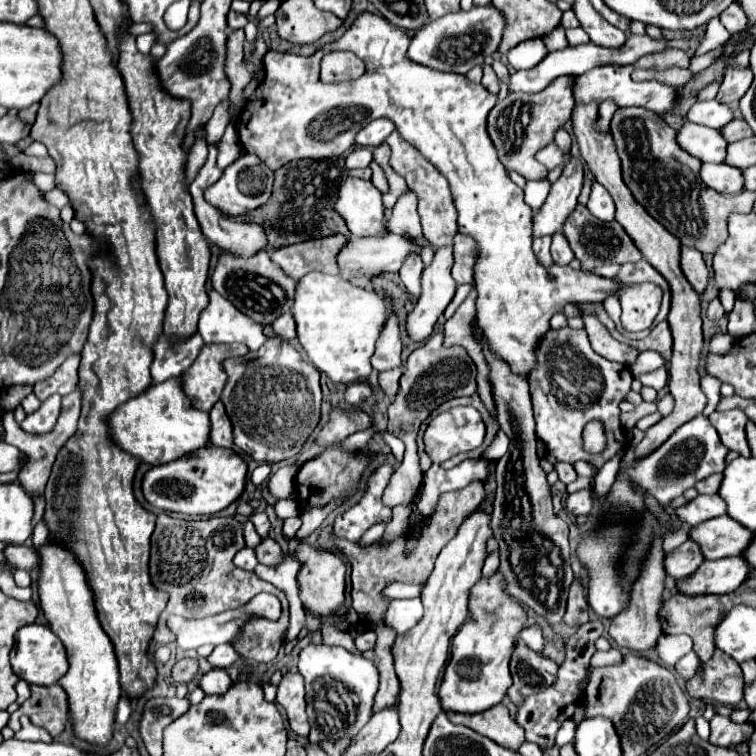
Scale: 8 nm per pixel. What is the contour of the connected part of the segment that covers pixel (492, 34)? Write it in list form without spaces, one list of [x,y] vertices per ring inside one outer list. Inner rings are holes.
[[[473,6],[467,12],[461,10],[455,14],[447,14],[439,20],[425,24],[415,32],[415,36],[411,38],[411,46],[407,50],[407,58],[431,70],[467,74],[473,66],[481,64],[481,58],[491,56],[497,50],[503,28],[503,14],[495,12],[495,8],[491,6]]]

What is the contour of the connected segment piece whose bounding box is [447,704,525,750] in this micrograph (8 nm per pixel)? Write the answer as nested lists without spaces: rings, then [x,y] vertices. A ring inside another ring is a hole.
[[[497,704],[491,710],[485,710],[479,714],[457,714],[447,710],[447,718],[453,724],[469,726],[481,736],[487,736],[493,742],[511,750],[517,750],[519,744],[525,740],[523,728],[515,722],[515,718],[509,714],[509,710],[503,704]]]

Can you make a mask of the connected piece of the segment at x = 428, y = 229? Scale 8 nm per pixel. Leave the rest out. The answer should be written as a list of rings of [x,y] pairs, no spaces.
[[[395,130],[391,136],[387,136],[387,144],[391,146],[391,166],[397,174],[401,174],[407,180],[407,186],[411,190],[417,192],[419,196],[419,216],[421,216],[421,228],[423,228],[423,236],[429,244],[433,246],[441,246],[441,244],[451,244],[453,242],[453,234],[457,232],[457,210],[453,206],[453,198],[451,198],[451,190],[449,190],[449,182],[445,180],[445,176],[433,166],[429,164],[429,160],[425,160],[421,156],[419,150],[415,150],[409,142],[405,142],[399,132]]]

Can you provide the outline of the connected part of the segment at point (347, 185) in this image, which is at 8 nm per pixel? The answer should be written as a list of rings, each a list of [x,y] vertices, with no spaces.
[[[347,178],[339,184],[339,196],[335,210],[345,218],[347,228],[355,238],[365,236],[387,236],[385,228],[385,206],[383,194],[373,186],[371,180]]]

